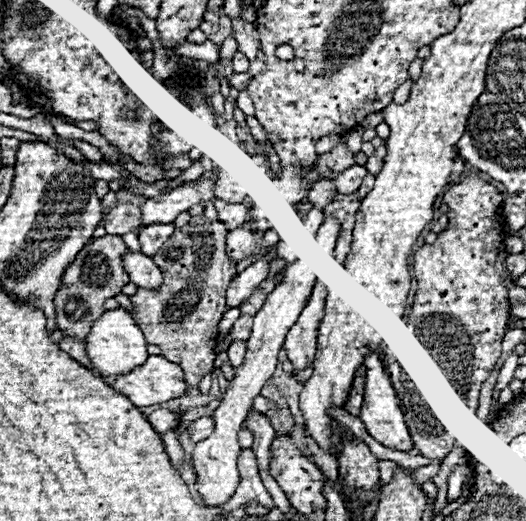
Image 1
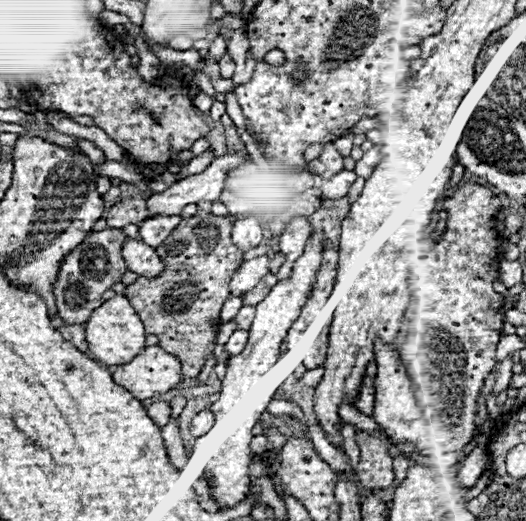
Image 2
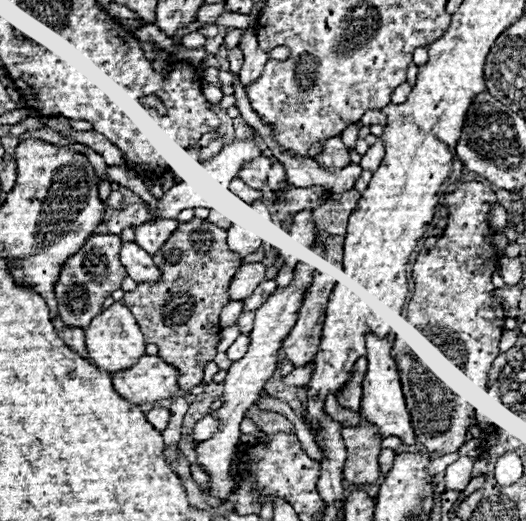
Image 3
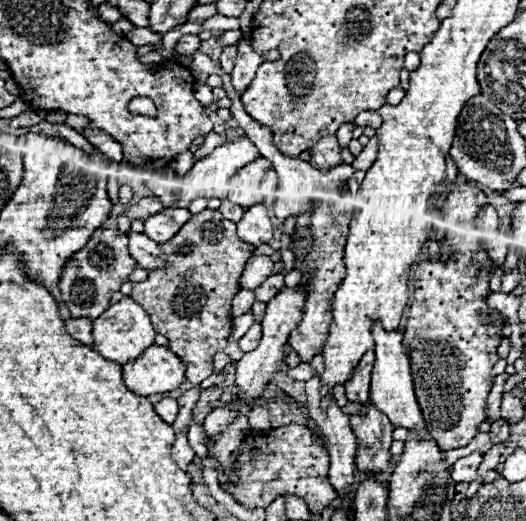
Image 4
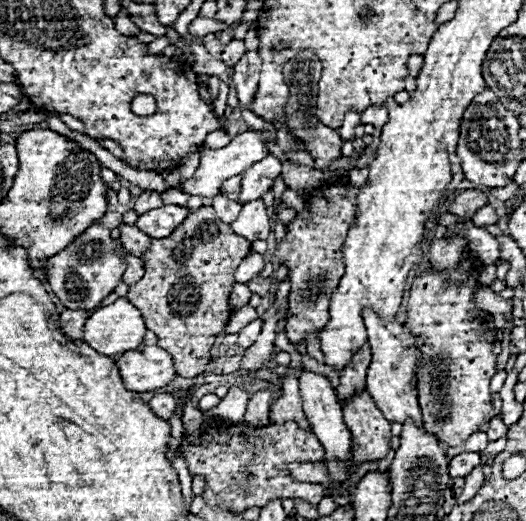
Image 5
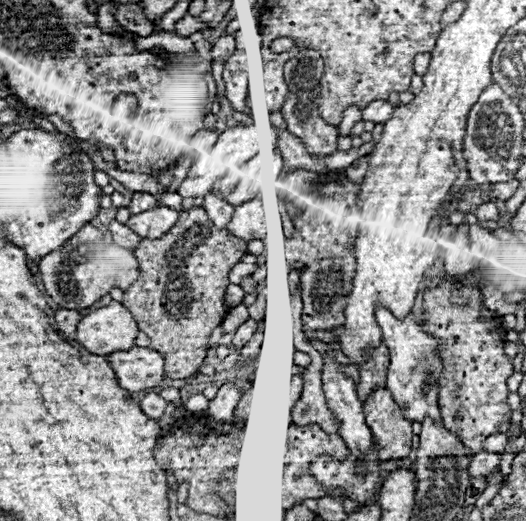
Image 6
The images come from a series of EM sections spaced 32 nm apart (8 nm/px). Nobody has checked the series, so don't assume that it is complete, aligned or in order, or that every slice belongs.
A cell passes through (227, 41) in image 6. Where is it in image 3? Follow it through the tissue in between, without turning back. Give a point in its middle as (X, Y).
(236, 58)

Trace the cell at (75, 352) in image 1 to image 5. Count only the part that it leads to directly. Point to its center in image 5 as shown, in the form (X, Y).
(73, 322)

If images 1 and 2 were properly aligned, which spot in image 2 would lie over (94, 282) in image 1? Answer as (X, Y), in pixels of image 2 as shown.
(95, 273)

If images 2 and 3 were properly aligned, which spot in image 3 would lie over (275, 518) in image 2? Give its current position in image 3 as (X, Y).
(262, 515)

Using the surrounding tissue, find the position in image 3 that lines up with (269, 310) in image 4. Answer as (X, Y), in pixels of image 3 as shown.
(259, 316)

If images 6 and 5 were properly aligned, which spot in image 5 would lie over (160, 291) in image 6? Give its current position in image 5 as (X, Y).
(166, 289)

